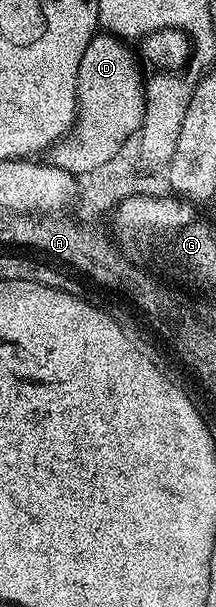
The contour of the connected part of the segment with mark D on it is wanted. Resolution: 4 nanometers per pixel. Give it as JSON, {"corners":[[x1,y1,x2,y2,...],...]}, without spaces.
{"corners":[[103,31,85,47,81,67,77,67,75,123,67,136,51,146,50,164,81,175,83,170,111,157,141,125,146,114,146,86,141,77,139,81,137,63,127,45,126,40]]}

